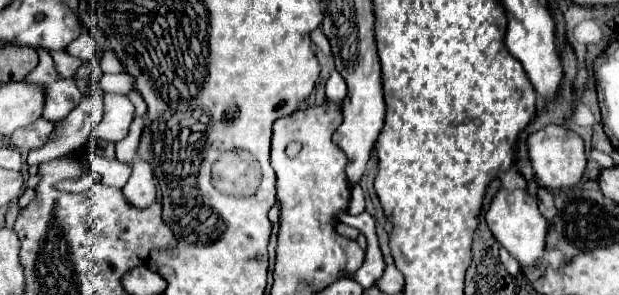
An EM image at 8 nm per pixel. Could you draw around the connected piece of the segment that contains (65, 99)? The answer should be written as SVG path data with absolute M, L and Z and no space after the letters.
M47 50L39 52L39 64L33 72L25 76L25 82L39 84L45 92L45 106L43 116L49 122L63 120L83 98L81 90L75 86L75 80L65 80L55 70L55 62Z

